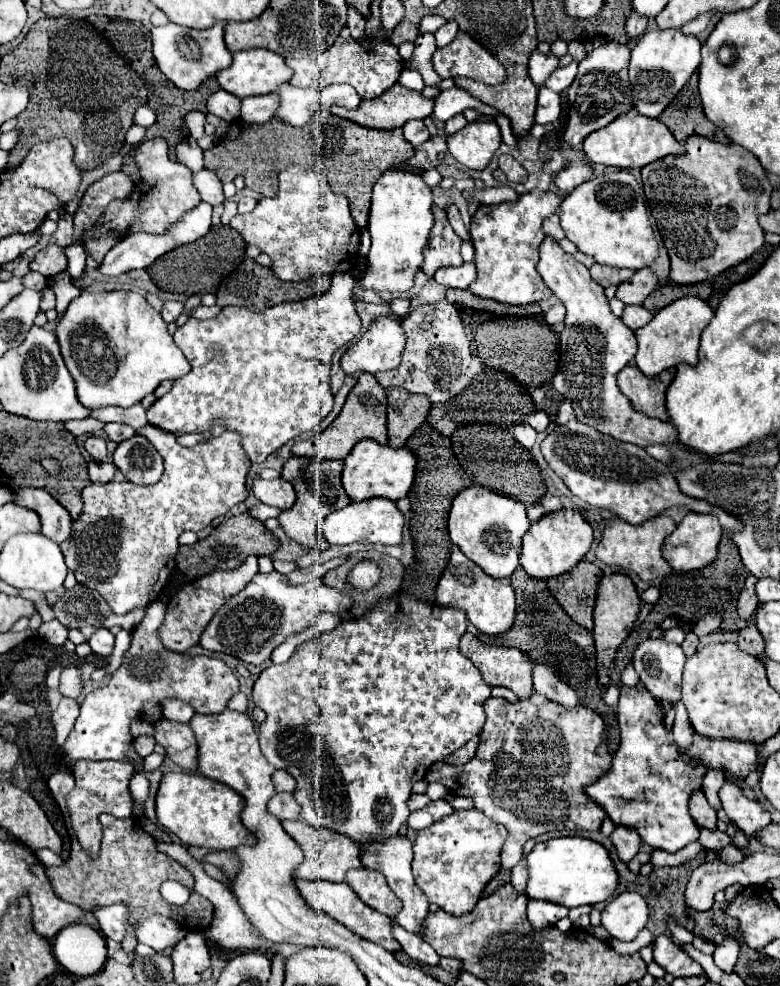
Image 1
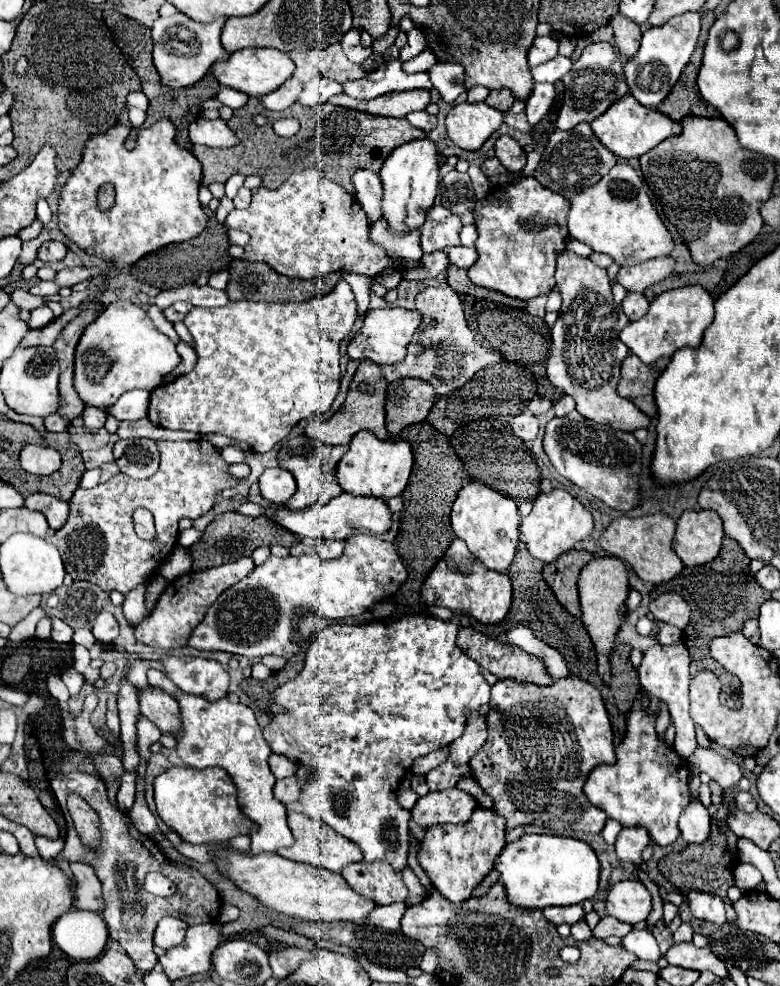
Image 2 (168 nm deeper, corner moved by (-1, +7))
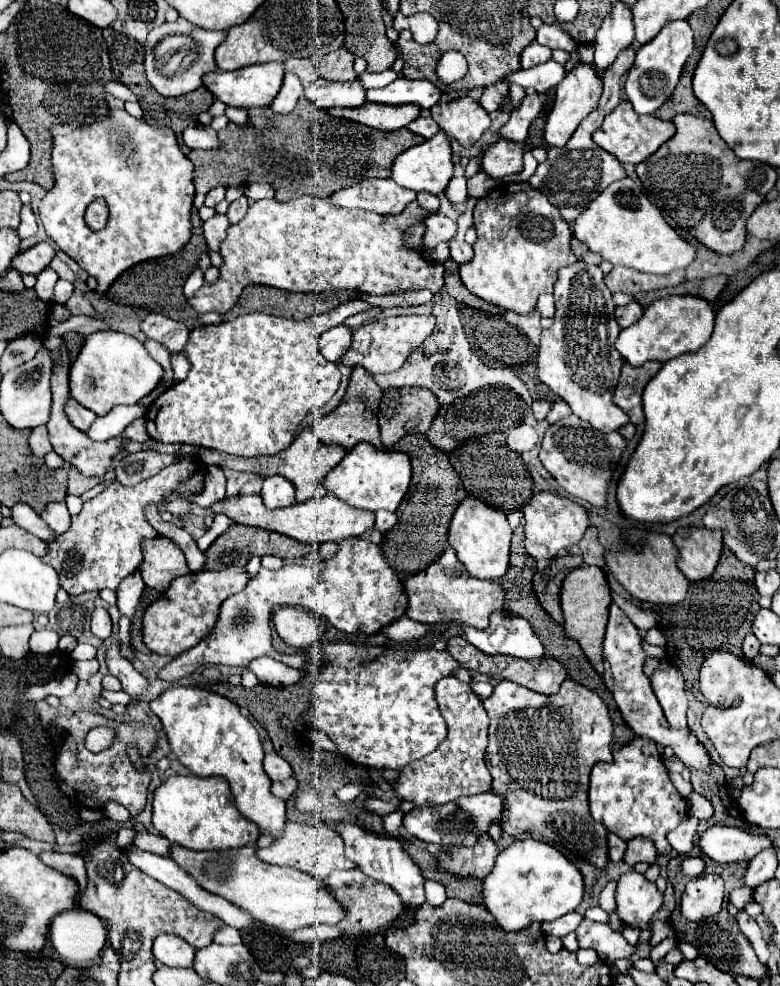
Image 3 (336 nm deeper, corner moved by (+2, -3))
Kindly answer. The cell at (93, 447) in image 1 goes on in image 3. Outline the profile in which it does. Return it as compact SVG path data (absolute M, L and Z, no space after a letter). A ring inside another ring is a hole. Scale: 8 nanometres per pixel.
M67 399L67 403L65 403L65 415L67 415L67 419L71 421L71 425L73 427L77 427L79 431L87 431L89 429L89 425L95 421L95 413L93 411L89 411L89 409L85 409L83 405L79 405L75 399Z

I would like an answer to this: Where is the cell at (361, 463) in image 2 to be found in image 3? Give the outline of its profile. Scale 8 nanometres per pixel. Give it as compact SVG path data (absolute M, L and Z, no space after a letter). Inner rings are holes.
M359 443L343 457L343 461L337 467L333 467L333 471L329 471L323 483L327 491L331 491L337 499L351 507L369 511L395 511L411 483L411 461L407 453L381 451L369 443Z

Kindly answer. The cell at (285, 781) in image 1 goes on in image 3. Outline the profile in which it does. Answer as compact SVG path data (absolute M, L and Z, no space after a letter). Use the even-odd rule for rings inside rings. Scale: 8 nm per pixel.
M277 753L265 755L265 773L271 777L271 781L281 781L281 779L289 779L293 775L289 763L279 757Z

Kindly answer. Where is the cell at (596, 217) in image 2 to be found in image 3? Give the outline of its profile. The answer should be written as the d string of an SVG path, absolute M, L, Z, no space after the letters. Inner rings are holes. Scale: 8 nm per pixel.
M629 177L611 183L573 223L573 233L575 237L585 243L591 251L599 253L605 261L613 263L613 265L623 265L623 267L633 267L637 271L643 273L653 273L653 275L665 275L671 273L675 269L685 269L687 265L691 265L697 257L697 247L689 241L685 241L661 215L661 211L647 199L645 191L641 189L641 185Z

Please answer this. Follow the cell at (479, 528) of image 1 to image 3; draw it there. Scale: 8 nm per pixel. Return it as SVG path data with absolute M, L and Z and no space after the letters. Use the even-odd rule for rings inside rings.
M465 497L455 509L455 515L451 519L449 545L457 551L457 559L461 559L461 563L465 565L471 577L499 581L507 573L507 567L509 567L511 533L513 531L507 523L505 513L487 507L475 497Z

